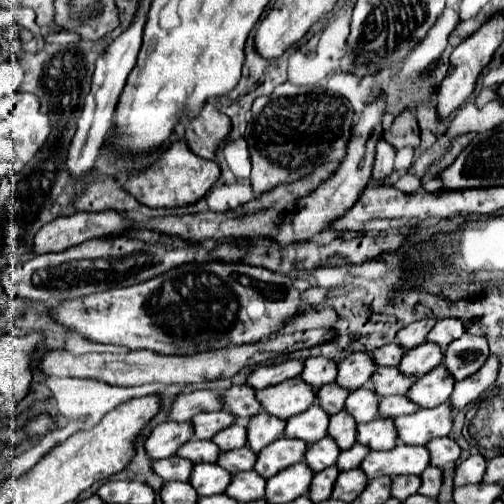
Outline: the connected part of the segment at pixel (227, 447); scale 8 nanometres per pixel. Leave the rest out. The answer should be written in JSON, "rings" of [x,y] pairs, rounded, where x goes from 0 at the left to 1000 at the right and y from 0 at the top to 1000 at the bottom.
{"rings":[[[458,843],[442,855],[435,855],[423,875],[435,883],[438,895],[458,895],[458,891],[474,891],[482,883],[490,883],[490,851],[482,843]]]}

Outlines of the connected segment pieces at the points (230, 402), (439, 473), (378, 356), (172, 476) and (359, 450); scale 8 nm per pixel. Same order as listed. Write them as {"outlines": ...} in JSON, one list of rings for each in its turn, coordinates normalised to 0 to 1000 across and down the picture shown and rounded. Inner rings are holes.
{"outlines":[[[[462,764],[450,776],[442,776],[442,800],[458,812],[458,819],[486,835],[506,827],[506,819],[518,815],[514,796],[506,796],[506,776],[494,764]]],[[[847,927],[835,946],[839,946],[839,958],[831,966],[831,978],[847,982],[847,986],[867,986],[871,982],[871,970],[879,962],[879,931]]],[[[772,681],[772,685],[760,685],[752,692],[740,696],[740,708],[744,708],[744,720],[748,724],[792,724],[792,716],[800,712],[800,688],[788,685],[788,681]]],[[[355,903],[304,915],[304,935],[323,954],[371,954],[371,946],[379,946],[379,931],[383,931],[383,919]]],[[[704,879],[696,891],[677,895],[677,903],[673,903],[673,911],[669,911],[669,927],[673,927],[677,935],[704,931],[704,927],[716,923],[716,915],[720,915],[720,907],[724,907],[728,899],[732,899],[732,891],[728,891],[724,883]]]]}

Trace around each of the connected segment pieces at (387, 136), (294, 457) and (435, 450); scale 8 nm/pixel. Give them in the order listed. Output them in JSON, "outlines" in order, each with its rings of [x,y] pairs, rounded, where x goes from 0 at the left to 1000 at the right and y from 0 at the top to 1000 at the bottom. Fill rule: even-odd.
{"outlines":[[[[812,220],[796,224],[796,228],[780,240],[776,256],[768,256],[768,260],[760,264],[760,276],[764,276],[776,292],[784,292],[784,296],[800,296],[800,292],[819,292],[819,296],[827,296],[827,292],[831,292],[831,252],[827,252],[819,228],[815,228]]],[[[558,867],[546,879],[530,883],[530,891],[522,891],[510,907],[506,919],[506,935],[534,950],[546,938],[554,938],[565,927],[577,927],[593,915],[601,915],[601,899],[609,899],[609,879],[605,875],[585,875],[573,867]]],[[[875,867],[847,879],[847,891],[855,899],[855,923],[883,927],[891,919],[903,919],[915,903],[915,887],[895,867]]]]}

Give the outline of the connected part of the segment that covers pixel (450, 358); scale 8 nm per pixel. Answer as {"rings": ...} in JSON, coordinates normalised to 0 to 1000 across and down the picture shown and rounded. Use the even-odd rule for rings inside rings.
{"rings":[[[923,661],[915,673],[903,673],[899,681],[887,685],[879,724],[907,756],[915,756],[946,740],[970,704],[974,700],[962,669]]]}

